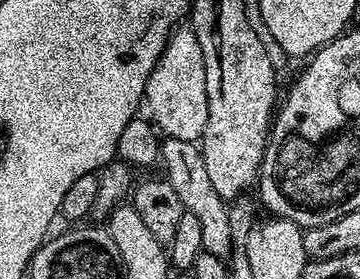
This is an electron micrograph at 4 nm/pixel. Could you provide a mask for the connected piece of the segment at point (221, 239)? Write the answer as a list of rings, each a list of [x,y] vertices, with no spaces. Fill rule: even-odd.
[[[170,138],[162,141],[159,158],[161,161],[162,175],[177,190],[177,198],[181,198],[186,212],[193,214],[197,222],[201,222],[201,242],[203,251],[217,254],[224,258],[231,255],[231,227],[229,226],[229,204],[223,196],[213,190],[213,182],[209,182],[209,174],[205,170],[205,158],[202,147],[190,140],[173,140]]]

